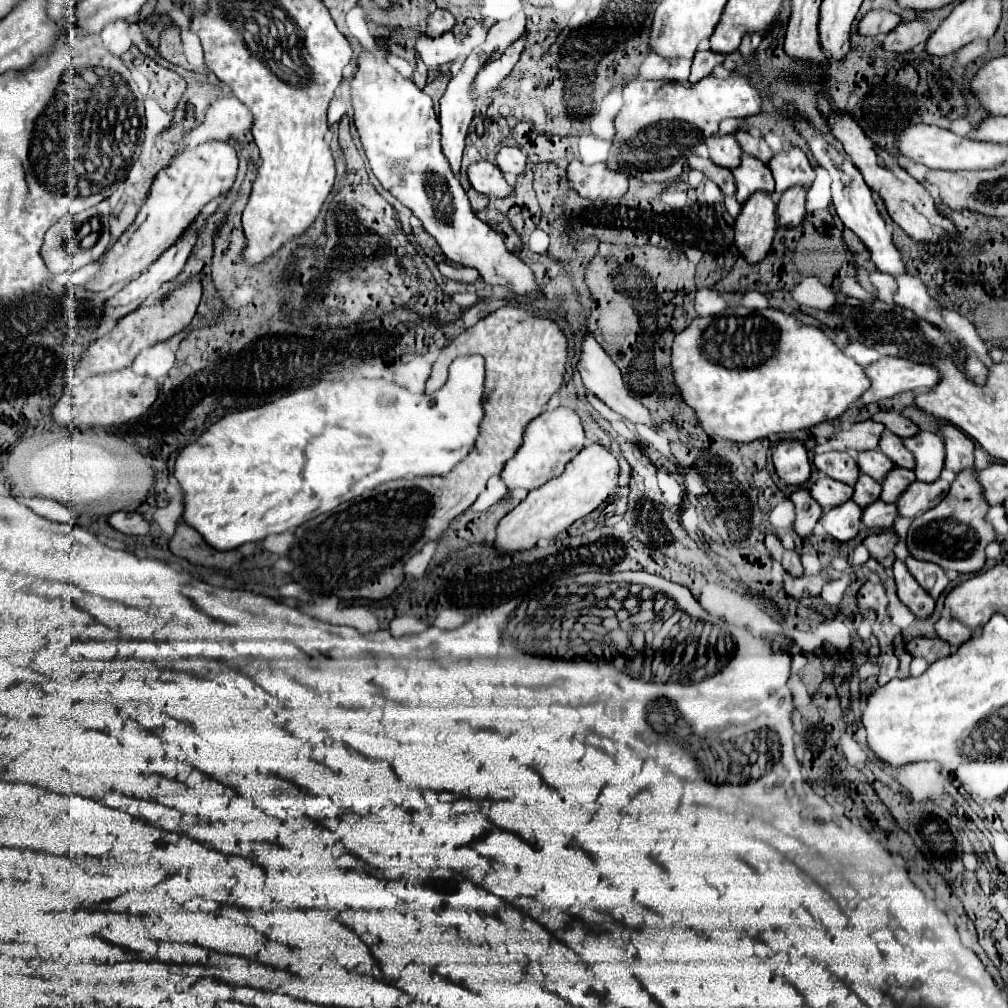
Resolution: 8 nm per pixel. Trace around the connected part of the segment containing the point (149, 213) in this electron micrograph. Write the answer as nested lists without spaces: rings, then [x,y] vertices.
[[[207,141],[179,153],[167,167],[157,173],[137,219],[105,253],[101,273],[87,283],[87,289],[107,291],[143,273],[153,261],[159,259],[165,249],[169,249],[183,235],[203,205],[207,205],[219,193],[225,193],[225,189],[231,189],[235,183],[237,165],[239,159],[233,145],[221,141]]]

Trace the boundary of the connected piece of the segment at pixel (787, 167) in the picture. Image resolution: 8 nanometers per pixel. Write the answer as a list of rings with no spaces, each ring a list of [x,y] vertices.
[[[791,145],[787,151],[781,151],[777,155],[771,157],[771,161],[767,163],[767,167],[771,169],[773,177],[775,177],[775,193],[783,193],[793,185],[805,185],[811,187],[815,173],[813,167],[807,159],[807,155]]]

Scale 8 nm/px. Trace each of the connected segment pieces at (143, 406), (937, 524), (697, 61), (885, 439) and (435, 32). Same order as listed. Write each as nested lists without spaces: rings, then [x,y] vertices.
[[[125,367],[121,371],[91,375],[83,379],[79,385],[71,387],[71,395],[67,389],[67,393],[63,393],[63,397],[53,407],[53,419],[69,427],[121,425],[121,423],[127,423],[129,419],[137,419],[139,415],[143,415],[153,405],[157,395],[159,395],[157,381],[137,375],[131,367]]]
[[[965,469],[961,473],[957,473],[955,481],[951,483],[949,493],[945,495],[945,499],[939,503],[939,515],[935,513],[925,513],[917,517],[917,531],[909,531],[907,535],[907,547],[909,547],[909,555],[919,559],[919,561],[931,561],[935,565],[939,565],[941,569],[949,571],[957,571],[957,573],[975,573],[985,565],[985,547],[995,539],[995,531],[993,527],[985,521],[985,513],[987,513],[985,501],[981,501],[981,493],[977,493],[977,481],[973,481],[973,469]]]
[[[699,51],[699,53],[695,53],[689,81],[691,83],[701,81],[703,77],[711,75],[711,71],[713,71],[715,65],[721,65],[721,63],[723,63],[723,55],[715,53],[715,51]]]
[[[887,429],[881,435],[879,441],[879,449],[897,465],[897,467],[905,467],[905,469],[913,469],[913,455],[903,447],[901,439],[895,437],[895,433],[889,433]]]
[[[437,9],[427,21],[427,35],[439,37],[439,35],[447,33],[449,29],[453,29],[453,25],[455,25],[455,17],[445,9]]]

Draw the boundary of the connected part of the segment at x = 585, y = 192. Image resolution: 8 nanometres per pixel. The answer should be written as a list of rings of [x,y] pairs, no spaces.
[[[577,159],[569,163],[567,179],[573,183],[577,193],[581,193],[581,197],[589,199],[623,197],[629,185],[629,175],[625,171],[609,169],[607,163],[583,165]]]

